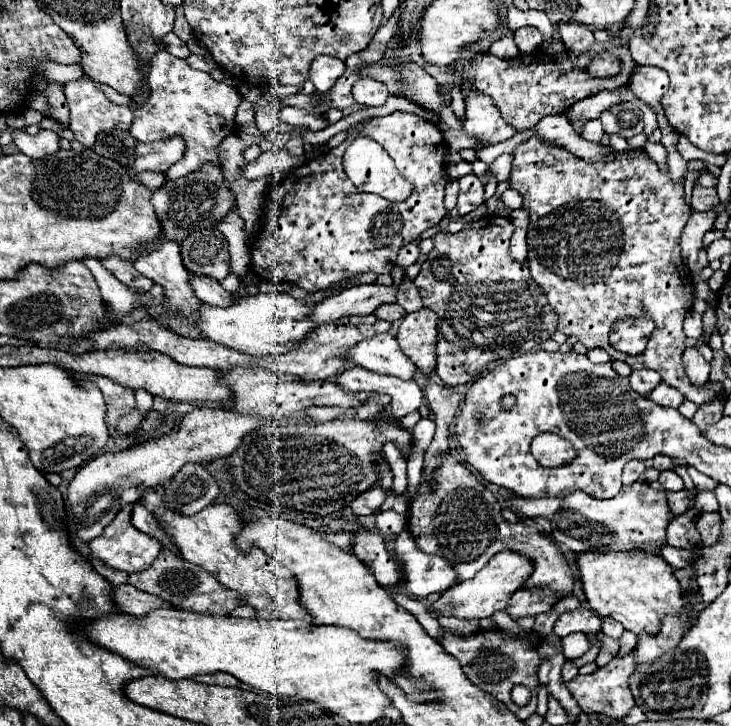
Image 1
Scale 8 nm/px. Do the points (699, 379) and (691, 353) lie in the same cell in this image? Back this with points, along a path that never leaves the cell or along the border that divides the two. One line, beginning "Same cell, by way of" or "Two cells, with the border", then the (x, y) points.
Same cell, by way of (694, 367)

